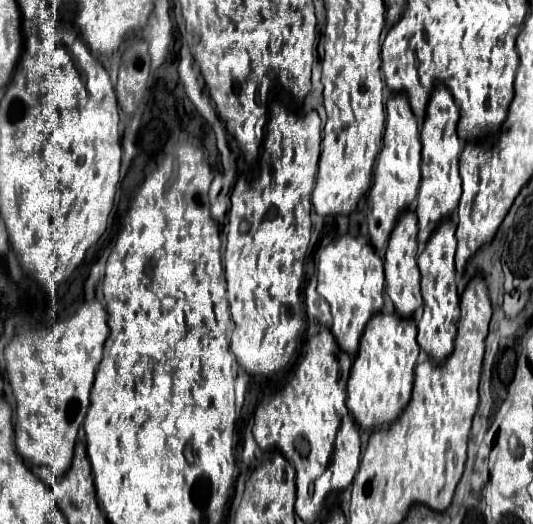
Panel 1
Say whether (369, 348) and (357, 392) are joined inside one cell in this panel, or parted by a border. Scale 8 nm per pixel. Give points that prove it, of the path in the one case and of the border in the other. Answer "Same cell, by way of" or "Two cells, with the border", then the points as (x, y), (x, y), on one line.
Same cell, by way of (373, 370)

